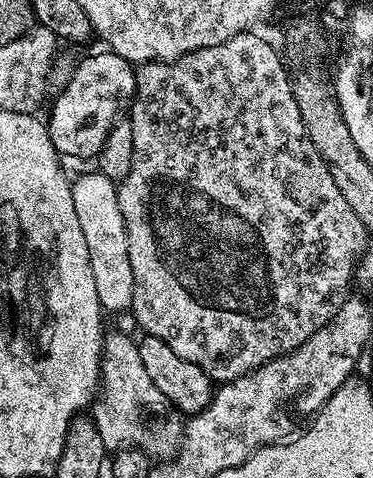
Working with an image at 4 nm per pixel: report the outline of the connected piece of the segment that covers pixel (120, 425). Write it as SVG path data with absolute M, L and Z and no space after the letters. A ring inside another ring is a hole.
M107 333L102 339L102 380L92 406L92 417L107 451L133 448L144 451L151 459L167 460L176 458L181 448L184 415L170 403L164 392L160 392L160 388L156 388L156 384L152 384L152 376L148 376L148 368L144 368L144 360L140 360L138 342L126 334Z

